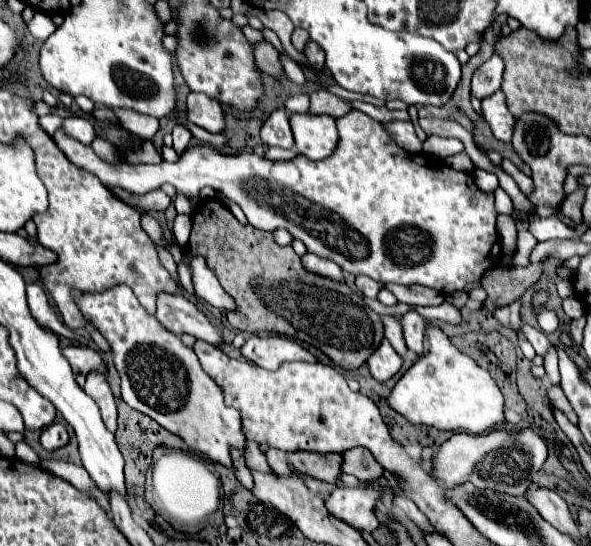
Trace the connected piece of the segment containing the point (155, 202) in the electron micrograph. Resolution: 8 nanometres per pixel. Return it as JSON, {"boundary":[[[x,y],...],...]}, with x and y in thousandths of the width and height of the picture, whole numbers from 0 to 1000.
{"boundary":[[[264,346],[264,350],[254,350],[247,357],[234,357],[230,361],[234,375],[244,383],[244,386],[277,386],[284,375],[288,375],[288,361],[274,350],[274,346]]]}

